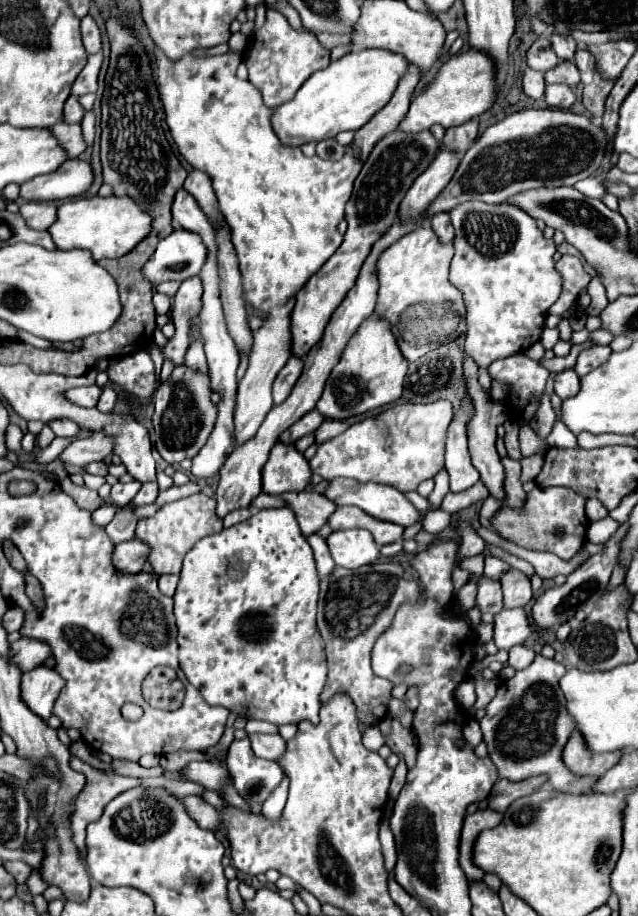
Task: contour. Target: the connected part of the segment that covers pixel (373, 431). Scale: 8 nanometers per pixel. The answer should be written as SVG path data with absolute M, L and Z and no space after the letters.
M450 401L394 405L376 417L350 425L342 435L322 443L308 461L310 469L328 481L334 477L350 477L360 483L386 483L402 493L414 491L424 479L434 477L444 467L444 433L452 415Z

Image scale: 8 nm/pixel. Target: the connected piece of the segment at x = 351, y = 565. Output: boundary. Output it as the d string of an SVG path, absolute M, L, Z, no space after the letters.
M364 529L334 531L326 543L330 547L334 563L344 569L358 569L362 565L374 563L380 555L380 549L374 543L372 535Z

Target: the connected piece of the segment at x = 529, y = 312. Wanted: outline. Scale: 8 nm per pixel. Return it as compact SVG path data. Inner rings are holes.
M468 201L452 209L450 217L456 231L450 283L460 287L466 303L466 353L472 355L482 369L486 369L492 361L522 353L540 339L546 321L544 315L562 291L562 277L554 269L552 259L556 245L552 239L544 239L542 231L536 227L536 221L530 215L512 205Z

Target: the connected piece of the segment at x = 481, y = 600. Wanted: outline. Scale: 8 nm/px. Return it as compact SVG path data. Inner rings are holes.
M482 575L478 579L478 595L476 595L476 605L480 607L482 613L492 613L496 615L502 611L502 589L500 581Z

